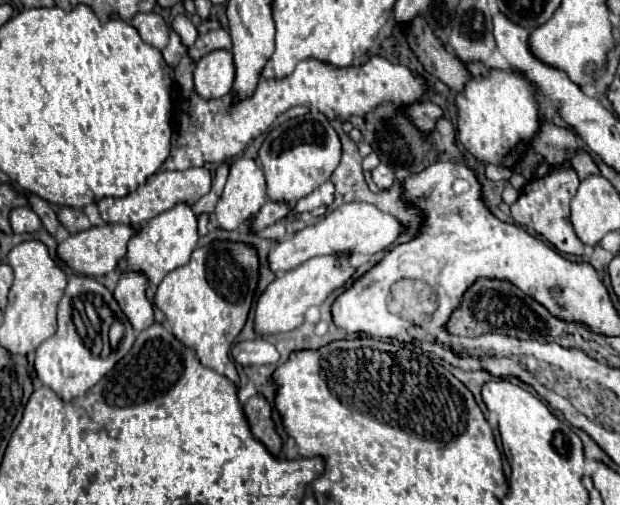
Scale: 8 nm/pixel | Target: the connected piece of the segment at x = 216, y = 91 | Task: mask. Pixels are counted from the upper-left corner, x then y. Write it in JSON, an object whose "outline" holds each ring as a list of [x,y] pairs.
{"outline":[[[218,49],[204,55],[194,69],[194,87],[202,99],[220,99],[232,91],[232,53]]]}

